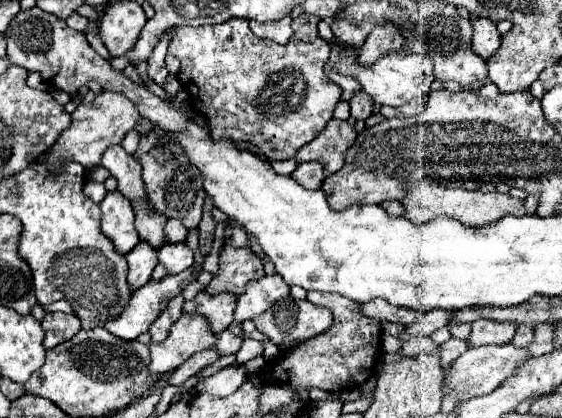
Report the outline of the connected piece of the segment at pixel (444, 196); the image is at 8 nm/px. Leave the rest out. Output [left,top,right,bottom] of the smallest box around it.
[402,184,526,226]

